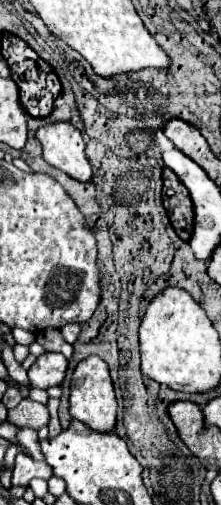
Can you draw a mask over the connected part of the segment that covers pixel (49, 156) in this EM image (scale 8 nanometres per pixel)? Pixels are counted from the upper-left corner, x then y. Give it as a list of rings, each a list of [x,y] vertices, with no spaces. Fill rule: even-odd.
[[[54,122],[46,124],[36,132],[44,148],[44,160],[72,176],[74,180],[88,182],[92,178],[90,162],[84,154],[84,138],[82,132],[70,122]]]

